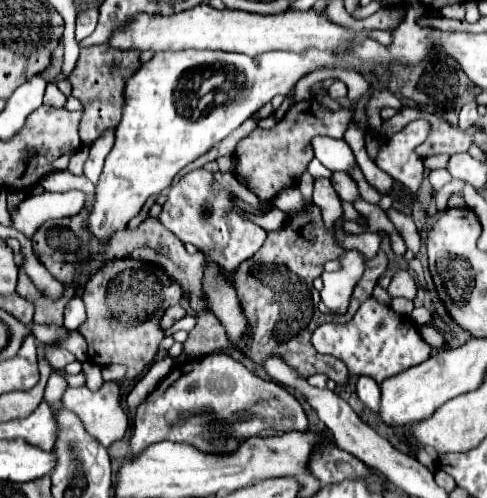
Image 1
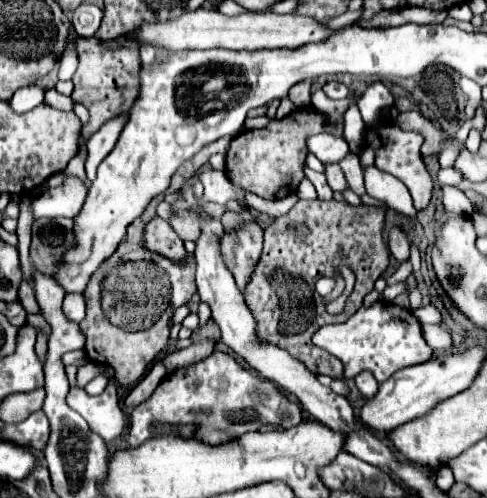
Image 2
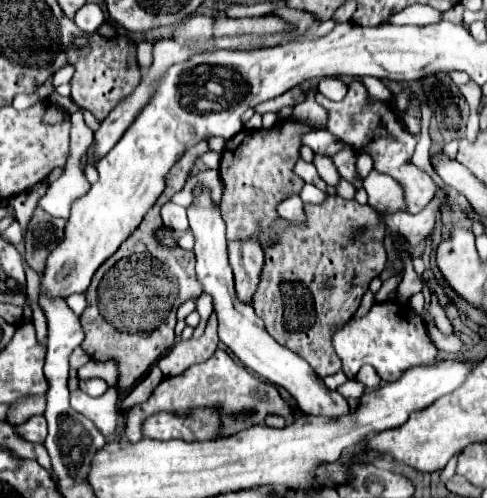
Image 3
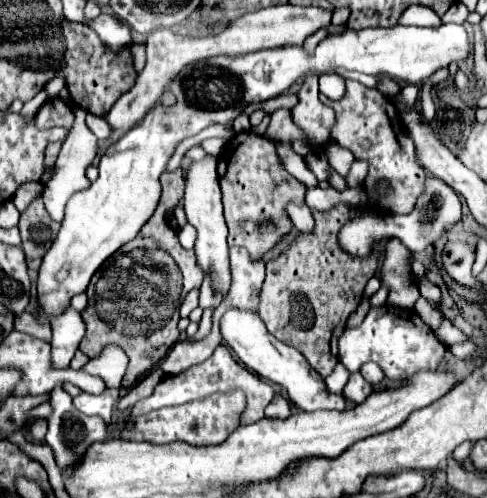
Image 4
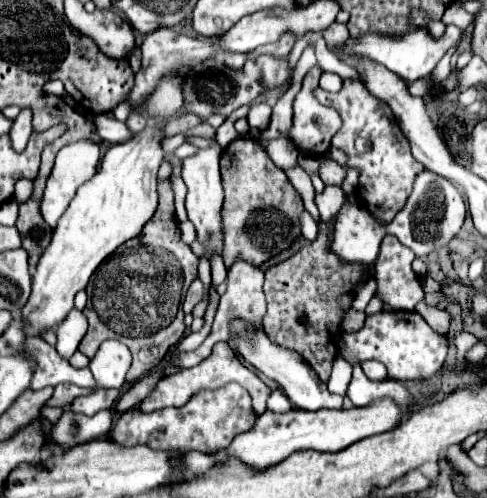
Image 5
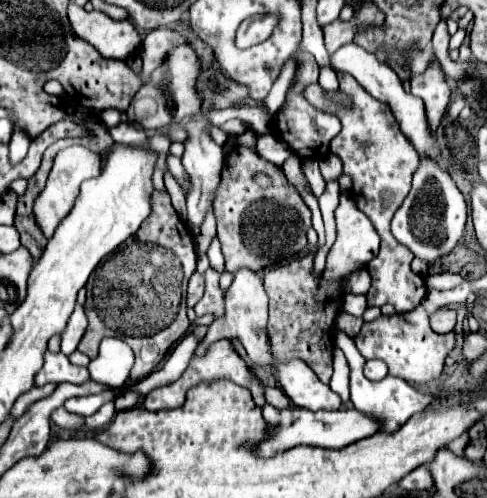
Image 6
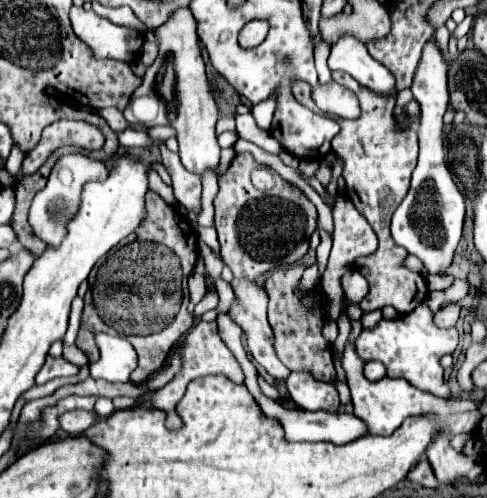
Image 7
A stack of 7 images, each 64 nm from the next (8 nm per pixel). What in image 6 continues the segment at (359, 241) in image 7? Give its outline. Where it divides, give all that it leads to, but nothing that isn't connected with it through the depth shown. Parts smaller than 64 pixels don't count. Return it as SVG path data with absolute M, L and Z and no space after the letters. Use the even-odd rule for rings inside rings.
M342 194L340 198L340 206L336 208L336 242L330 248L328 260L326 260L326 276L348 276L350 272L358 270L360 266L366 266L368 260L376 258L376 248L380 244L380 236L378 232L372 228L372 222L364 216L364 212L356 206L356 202L352 200L352 196Z

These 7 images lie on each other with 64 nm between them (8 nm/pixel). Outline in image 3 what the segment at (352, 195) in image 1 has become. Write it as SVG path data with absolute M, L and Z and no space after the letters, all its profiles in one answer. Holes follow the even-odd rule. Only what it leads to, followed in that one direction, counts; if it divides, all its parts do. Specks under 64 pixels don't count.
M316 156L316 158L314 158L314 166L316 166L318 174L322 176L322 180L324 180L328 186L336 188L336 186L338 186L338 182L342 180L342 178L340 178L340 174L338 174L338 170L336 170L336 166L334 166L334 162L332 162L332 158Z

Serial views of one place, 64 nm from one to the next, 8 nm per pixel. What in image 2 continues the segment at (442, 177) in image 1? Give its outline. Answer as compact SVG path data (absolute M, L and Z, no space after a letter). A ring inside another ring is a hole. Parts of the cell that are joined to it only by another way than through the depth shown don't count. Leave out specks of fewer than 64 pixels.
M446 168L446 170L438 170L438 178L436 178L436 182L440 184L440 186L444 186L444 184L458 184L462 180L462 176L458 174L458 172L454 172L452 168Z

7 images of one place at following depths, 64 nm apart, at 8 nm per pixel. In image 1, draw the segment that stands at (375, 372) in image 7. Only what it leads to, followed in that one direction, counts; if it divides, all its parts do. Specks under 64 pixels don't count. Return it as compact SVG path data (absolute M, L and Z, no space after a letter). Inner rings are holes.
M360 376L358 384L356 384L356 394L360 398L360 402L364 404L364 408L368 408L374 416L380 414L378 406L380 406L380 386L368 378L368 376Z

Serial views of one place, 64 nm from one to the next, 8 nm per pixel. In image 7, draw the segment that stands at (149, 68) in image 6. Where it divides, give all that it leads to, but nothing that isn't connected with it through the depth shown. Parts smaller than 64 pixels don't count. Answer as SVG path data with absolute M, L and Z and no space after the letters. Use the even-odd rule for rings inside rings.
M150 30L146 32L146 40L144 40L144 46L142 46L142 62L146 68L150 68L152 60L156 60L156 52L158 52L158 40L156 40L156 32Z

